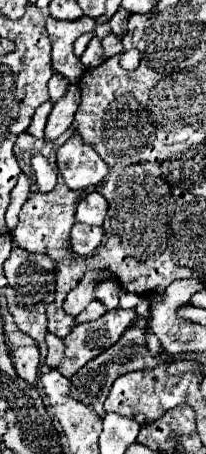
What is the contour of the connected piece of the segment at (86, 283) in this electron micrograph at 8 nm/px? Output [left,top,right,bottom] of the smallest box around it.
[64,270,100,316]

